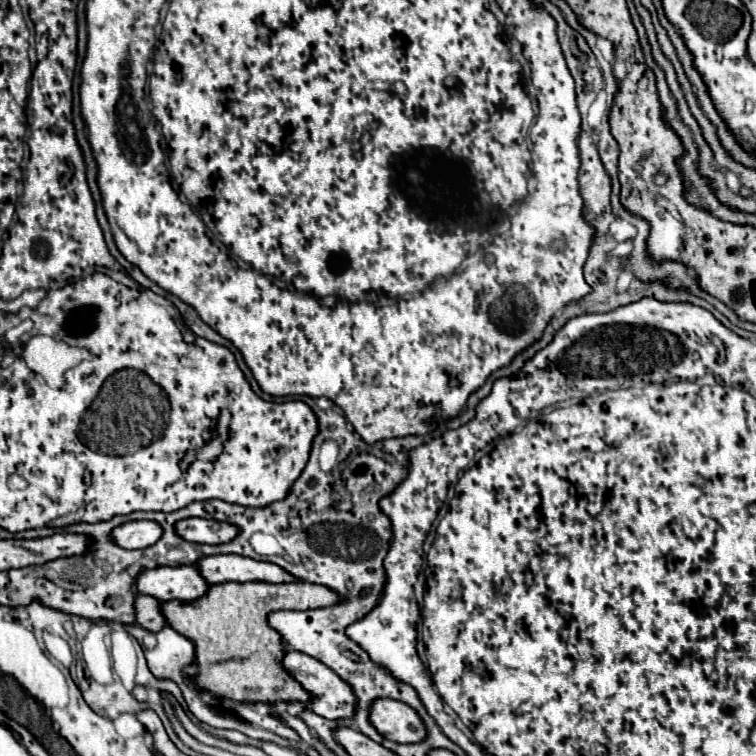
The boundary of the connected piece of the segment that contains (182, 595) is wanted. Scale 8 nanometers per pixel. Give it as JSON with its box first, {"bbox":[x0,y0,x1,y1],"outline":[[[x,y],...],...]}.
{"bbox":[136,566,210,602],"outline":[[[176,566],[176,568],[154,568],[144,570],[138,580],[136,588],[142,594],[150,594],[162,602],[166,600],[198,600],[206,590],[210,590],[210,584],[198,570],[198,566]]]}

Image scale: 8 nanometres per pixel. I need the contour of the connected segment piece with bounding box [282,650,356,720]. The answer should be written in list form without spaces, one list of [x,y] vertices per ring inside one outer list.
[[[286,650],[286,656],[282,660],[284,668],[304,686],[304,690],[308,690],[316,700],[308,702],[308,710],[312,710],[318,716],[324,716],[328,720],[340,720],[340,718],[352,718],[354,710],[356,710],[356,698],[354,698],[354,690],[350,690],[350,686],[346,686],[346,682],[342,682],[342,678],[338,678],[338,674],[334,674],[334,670],[330,670],[326,664],[322,664],[320,660],[296,652],[296,650]]]

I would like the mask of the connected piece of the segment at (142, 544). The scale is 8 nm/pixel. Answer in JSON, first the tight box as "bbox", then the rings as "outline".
{"bbox":[112,520,164,550],"outline":[[[150,520],[128,522],[128,524],[114,528],[114,532],[112,532],[116,544],[126,550],[148,548],[154,542],[158,542],[158,538],[162,538],[162,534],[164,534],[162,526],[158,522],[150,522]]]}

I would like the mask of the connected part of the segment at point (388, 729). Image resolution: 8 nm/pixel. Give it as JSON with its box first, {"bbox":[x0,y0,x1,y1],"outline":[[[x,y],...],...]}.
{"bbox":[370,698,426,744],"outline":[[[380,698],[372,702],[370,720],[376,730],[394,742],[400,744],[416,744],[426,740],[426,726],[418,712],[404,702]]]}

